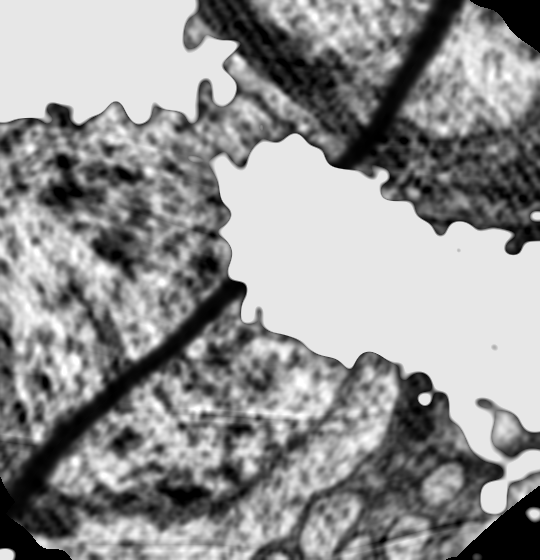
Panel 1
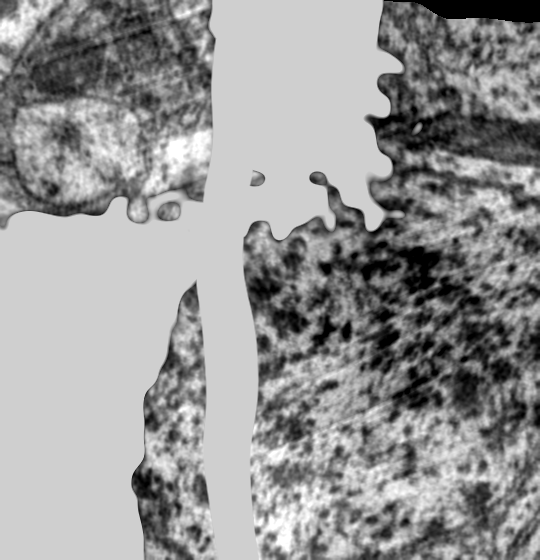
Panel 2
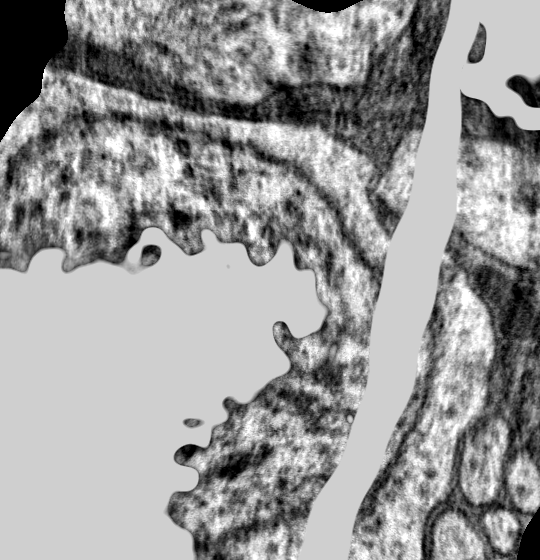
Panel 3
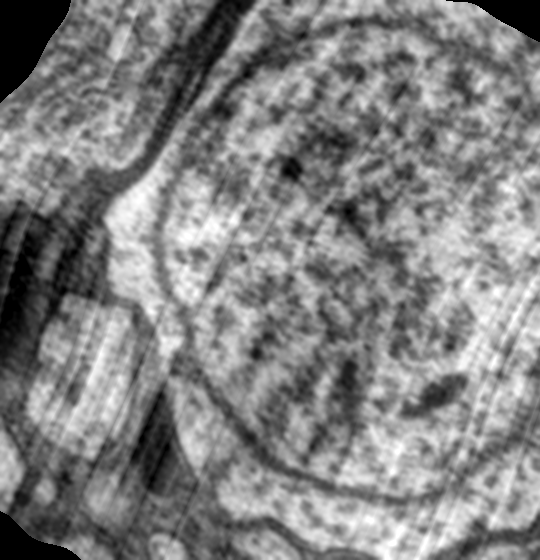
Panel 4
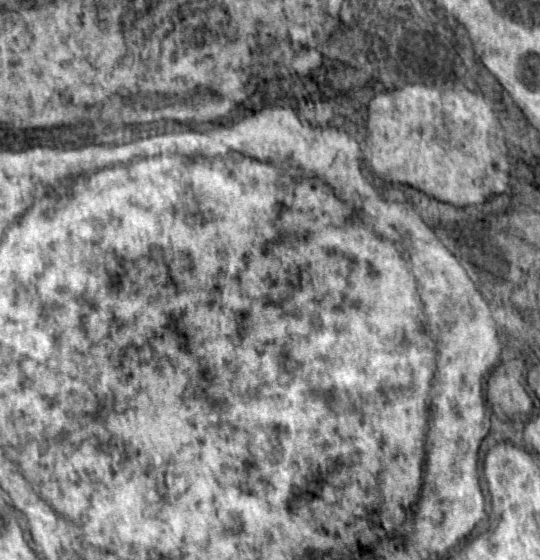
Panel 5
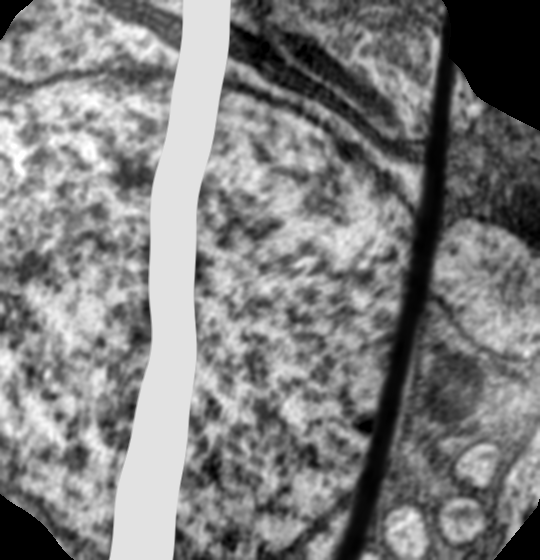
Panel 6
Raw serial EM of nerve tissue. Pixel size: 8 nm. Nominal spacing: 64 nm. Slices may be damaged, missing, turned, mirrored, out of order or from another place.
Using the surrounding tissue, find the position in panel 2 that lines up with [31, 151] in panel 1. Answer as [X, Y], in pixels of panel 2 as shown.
[527, 388]

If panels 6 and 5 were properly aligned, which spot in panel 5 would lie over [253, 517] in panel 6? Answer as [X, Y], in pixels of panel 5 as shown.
[377, 486]

